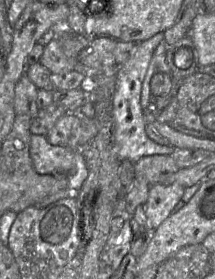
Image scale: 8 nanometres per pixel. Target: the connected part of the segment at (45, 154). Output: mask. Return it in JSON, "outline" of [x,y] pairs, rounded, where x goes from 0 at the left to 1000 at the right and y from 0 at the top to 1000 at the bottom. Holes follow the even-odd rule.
{"outline":[[[144,480],[140,559],[158,606],[195,627],[293,627],[316,642],[316,674],[358,706],[391,649],[409,634],[400,573],[377,545],[340,541],[316,523],[251,523],[214,487]],[[344,584],[344,620],[298,624],[260,595]]]}

